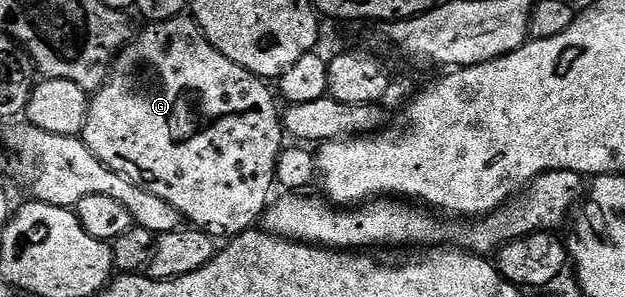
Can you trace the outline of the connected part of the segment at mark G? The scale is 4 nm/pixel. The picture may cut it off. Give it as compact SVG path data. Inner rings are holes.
M178 18L164 20L158 24L150 23L142 32L140 29L131 43L121 51L121 55L114 59L108 80L98 92L92 93L83 139L91 154L99 158L99 162L115 170L115 174L123 174L123 178L127 178L135 186L155 194L155 198L163 198L163 202L171 202L171 206L175 206L175 210L179 210L192 227L200 228L214 238L220 238L220 236L232 238L250 231L256 225L253 223L256 220L258 223L264 217L265 210L274 195L277 160L286 143L284 140L287 140L287 133L283 127L283 116L279 108L277 112L278 97L274 89L272 92L268 87L272 88L262 77L251 74L246 68L231 62L223 53L215 50L215 46L211 46L208 38L201 33L196 20Z

